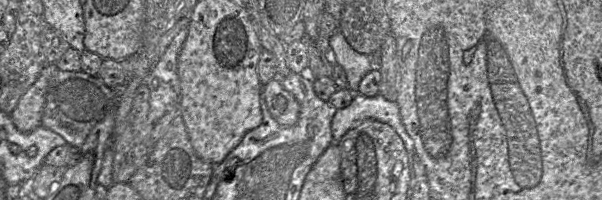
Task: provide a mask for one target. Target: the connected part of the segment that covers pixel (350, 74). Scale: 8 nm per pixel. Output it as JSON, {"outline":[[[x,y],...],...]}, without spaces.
{"outline":[[[340,28],[330,37],[329,45],[333,50],[333,59],[340,65],[347,76],[348,89],[358,92],[361,79],[372,69],[372,57],[355,51],[347,42]]]}

